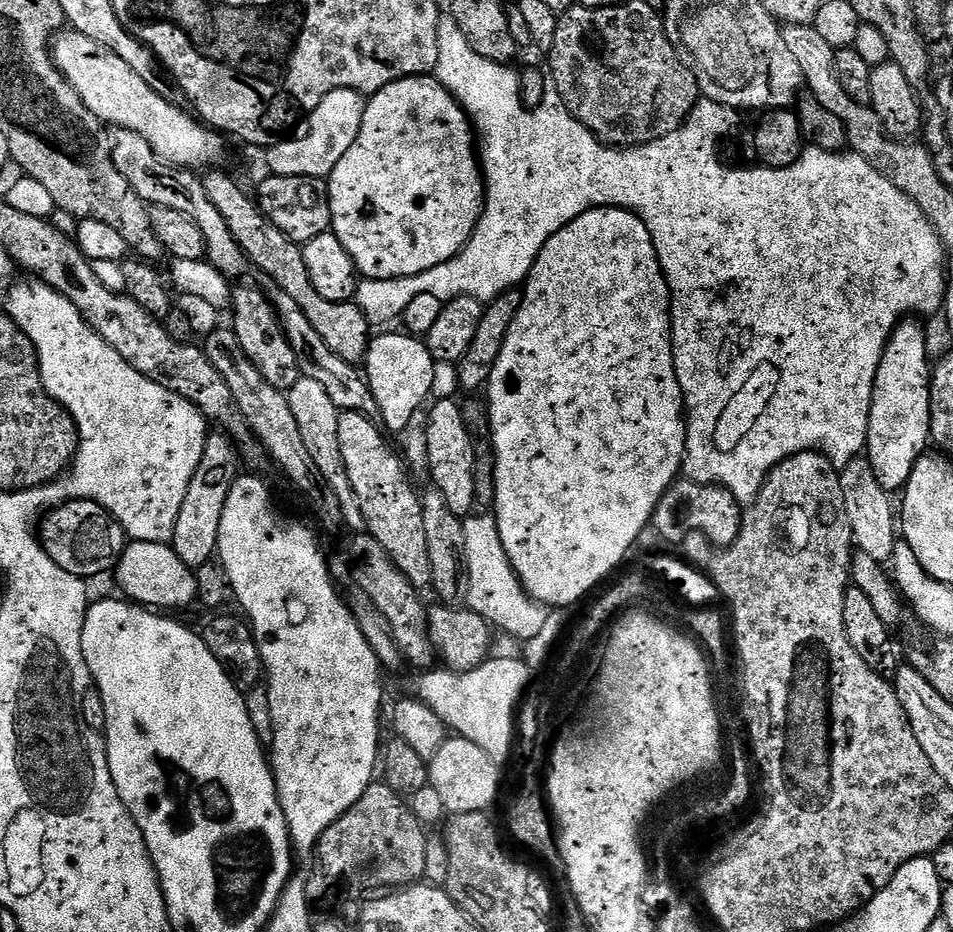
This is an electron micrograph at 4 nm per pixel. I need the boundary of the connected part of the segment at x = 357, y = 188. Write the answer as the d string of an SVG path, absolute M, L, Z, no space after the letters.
M431 75L408 76L405 80L394 82L378 90L373 96L367 97L358 138L354 138L354 146L350 146L346 154L342 154L338 166L334 166L331 176L327 177L327 182L330 194L330 214L332 215L330 231L336 235L338 242L342 242L342 246L346 246L346 254L350 254L357 273L365 280L406 278L414 274L422 274L426 270L434 270L434 266L442 266L442 262L450 262L450 258L460 253L468 239L474 234L484 209L484 174L472 121L464 113L464 108L456 101L455 96L451 96L441 86L439 80Z

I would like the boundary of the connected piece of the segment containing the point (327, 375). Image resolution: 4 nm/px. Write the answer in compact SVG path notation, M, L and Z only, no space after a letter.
M269 283L266 291L272 305L276 307L280 325L284 327L290 346L294 346L301 376L314 378L314 382L319 382L326 389L326 394L330 394L330 402L334 402L334 406L341 412L360 412L364 416L379 417L380 407L363 371L357 365L338 358L338 354L334 354L334 350L330 350L326 342L322 342L322 337L318 335L318 330L314 330L310 318L302 314L302 306L298 306L298 302L294 302L294 298L286 294L286 290L282 290L277 284Z

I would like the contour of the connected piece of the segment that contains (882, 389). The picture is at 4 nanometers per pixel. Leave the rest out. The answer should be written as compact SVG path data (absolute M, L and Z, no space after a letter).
M908 318L897 324L878 366L878 374L874 378L874 394L870 406L870 422L868 423L868 442L866 455L878 474L878 482L890 494L896 494L907 484L914 470L916 460L925 455L932 434L932 373L933 365L928 365L928 340L924 337L924 328L915 324L915 319Z

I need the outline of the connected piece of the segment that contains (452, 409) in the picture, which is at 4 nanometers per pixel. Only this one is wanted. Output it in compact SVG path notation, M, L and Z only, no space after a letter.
M455 399L440 400L434 404L427 409L428 425L424 428L424 448L428 451L428 472L432 475L431 483L440 491L442 498L446 498L446 503L449 504L450 510L454 510L454 514L467 518L473 515L477 507L474 490L476 445L472 443L472 435L466 422L462 422L462 410Z

